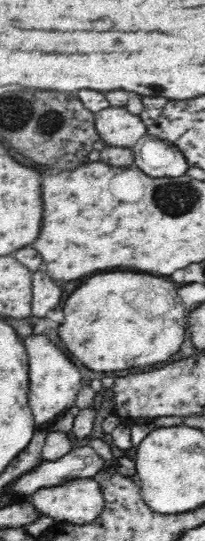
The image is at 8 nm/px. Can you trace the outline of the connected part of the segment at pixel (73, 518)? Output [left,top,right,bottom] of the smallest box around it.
[28,478,104,524]

